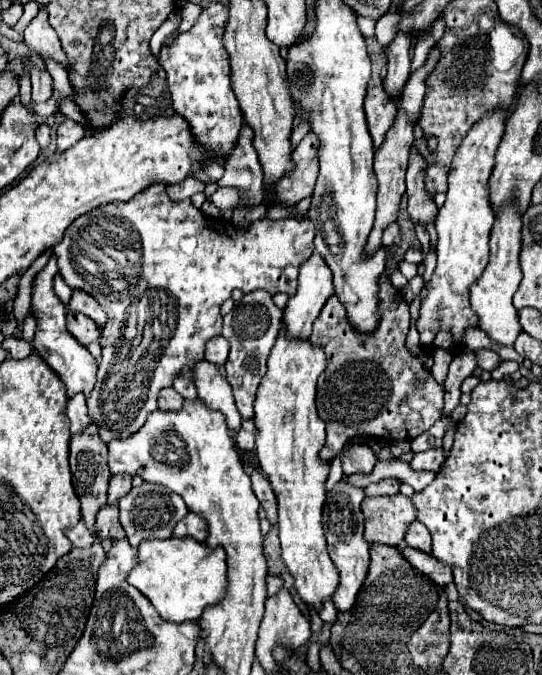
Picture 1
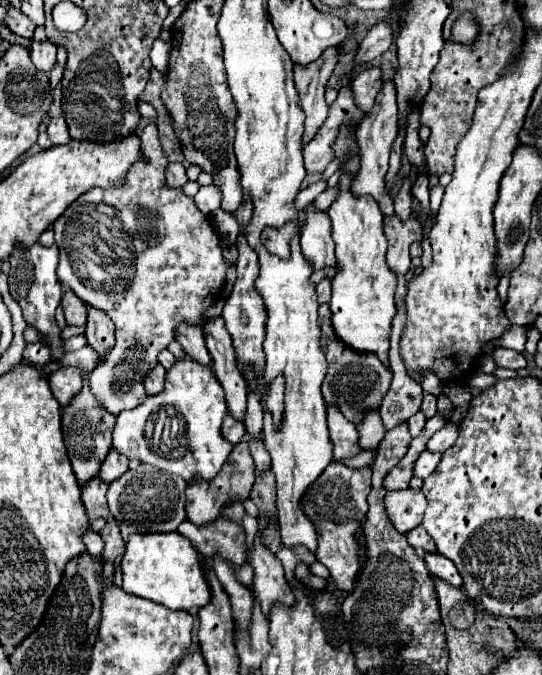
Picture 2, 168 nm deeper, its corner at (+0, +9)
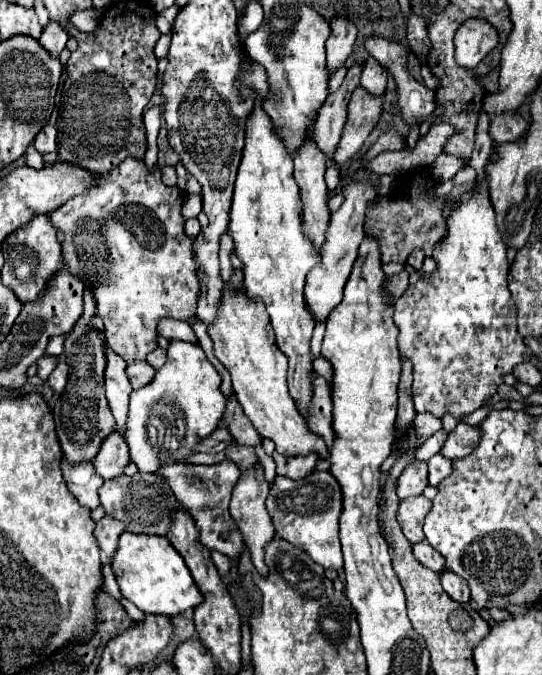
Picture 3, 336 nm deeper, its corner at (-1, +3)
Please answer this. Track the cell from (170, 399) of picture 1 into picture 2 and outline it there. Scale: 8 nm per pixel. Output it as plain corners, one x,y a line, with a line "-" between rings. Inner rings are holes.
161,365
153,367
153,369
147,373
147,377
143,379
145,391
147,391
149,395
155,395
155,393
159,393
159,391
163,389
163,383
165,383
165,369
163,369

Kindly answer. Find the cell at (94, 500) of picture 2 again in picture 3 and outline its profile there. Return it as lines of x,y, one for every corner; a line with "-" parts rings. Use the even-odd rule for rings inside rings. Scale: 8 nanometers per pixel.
66,459
62,461
62,473
68,481
68,489
74,493
80,505
88,507
90,511
100,505
98,489
104,485
104,479
94,471
92,463
70,465

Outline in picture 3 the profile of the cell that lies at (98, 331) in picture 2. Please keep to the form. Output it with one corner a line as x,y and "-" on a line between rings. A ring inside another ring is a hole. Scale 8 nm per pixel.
108,347
108,363
104,371
104,383
106,383
106,397
110,403
110,409
116,419
116,429
124,433
126,425
126,415
128,415
128,397
132,393
130,381
126,377
126,361
116,355

